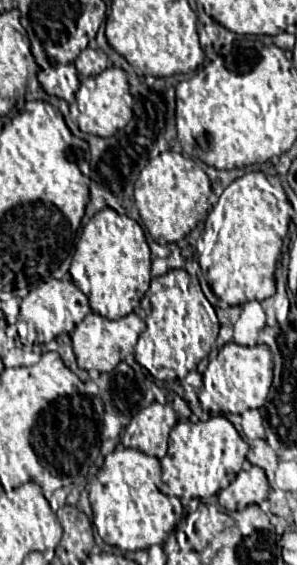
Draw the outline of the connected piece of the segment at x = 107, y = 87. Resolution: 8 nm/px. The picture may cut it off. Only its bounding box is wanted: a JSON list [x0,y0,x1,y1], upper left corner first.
[65,67,133,137]

